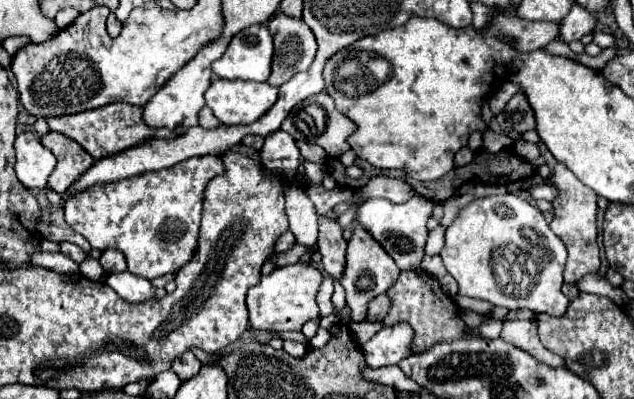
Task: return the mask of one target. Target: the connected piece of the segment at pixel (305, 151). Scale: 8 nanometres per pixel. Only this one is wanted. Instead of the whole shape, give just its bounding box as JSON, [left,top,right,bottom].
[296,141,326,163]

